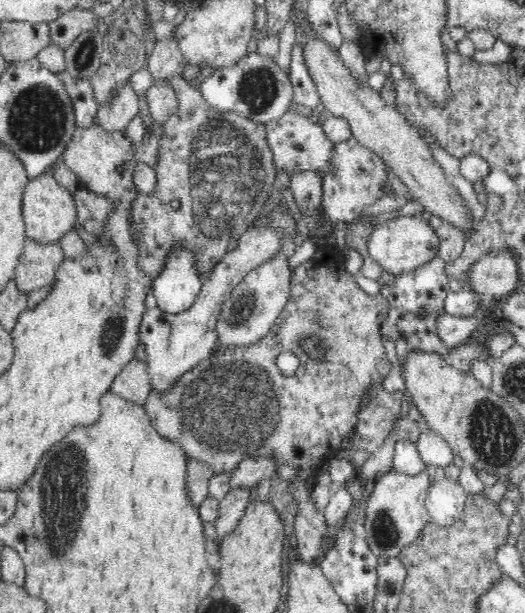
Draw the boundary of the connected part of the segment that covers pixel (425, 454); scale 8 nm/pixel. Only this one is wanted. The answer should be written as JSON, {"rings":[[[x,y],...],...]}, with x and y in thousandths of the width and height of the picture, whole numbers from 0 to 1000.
{"rings":[[[817,695],[804,698],[790,726],[808,759],[817,765],[846,763],[861,755],[861,747],[867,744],[853,721]]]}

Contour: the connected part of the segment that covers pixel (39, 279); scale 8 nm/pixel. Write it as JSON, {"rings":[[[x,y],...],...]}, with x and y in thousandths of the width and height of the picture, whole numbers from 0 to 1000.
{"rings":[[[53,388],[29,437],[27,458],[48,480],[95,467],[124,421],[114,396],[91,400]]]}

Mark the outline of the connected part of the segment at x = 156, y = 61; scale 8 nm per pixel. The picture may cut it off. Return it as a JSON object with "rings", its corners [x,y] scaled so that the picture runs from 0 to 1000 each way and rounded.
{"rings":[[[312,60],[299,65],[280,98],[284,116],[295,135],[345,121],[354,104],[343,85],[343,77],[339,77],[339,67],[331,60]]]}

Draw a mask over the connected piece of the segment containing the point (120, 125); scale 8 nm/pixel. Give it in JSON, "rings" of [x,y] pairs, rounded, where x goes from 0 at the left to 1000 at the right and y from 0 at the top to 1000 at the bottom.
{"rings":[[[248,134],[221,139],[206,163],[185,179],[185,202],[202,214],[242,212],[246,199],[267,186],[263,157]]]}

